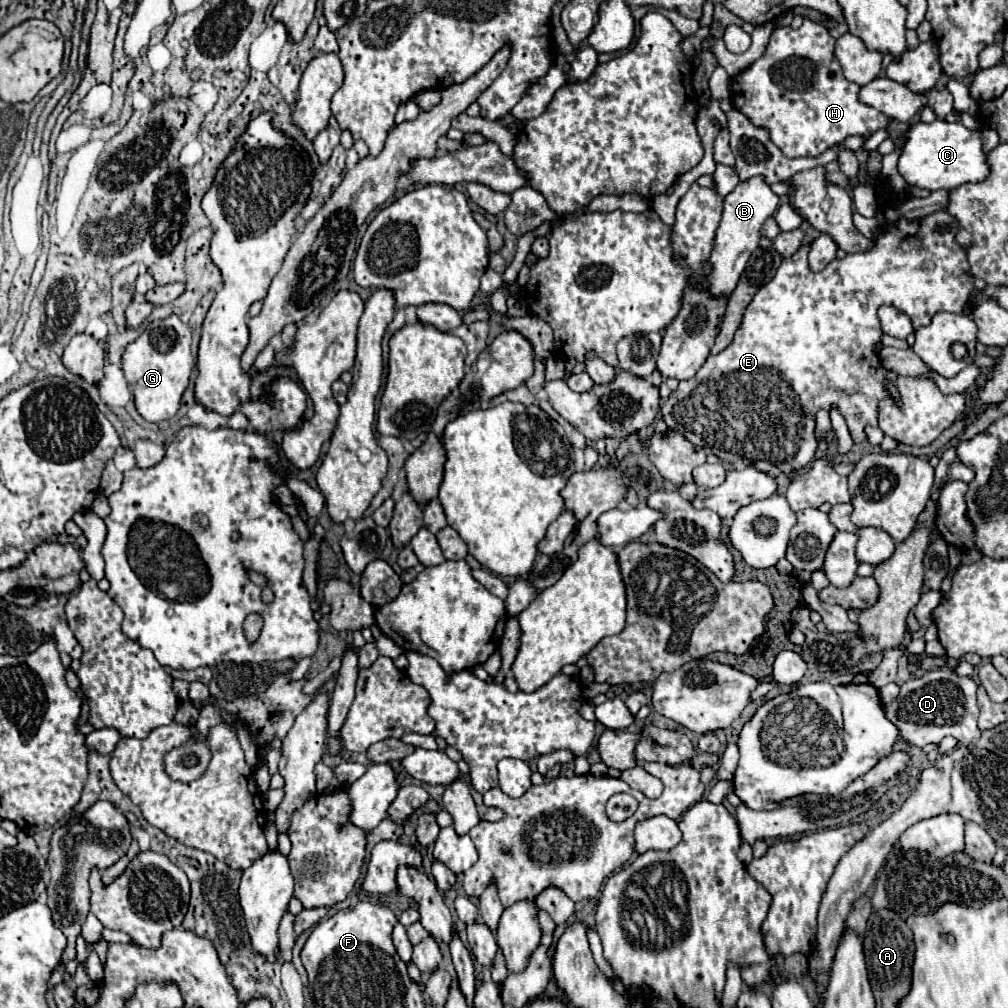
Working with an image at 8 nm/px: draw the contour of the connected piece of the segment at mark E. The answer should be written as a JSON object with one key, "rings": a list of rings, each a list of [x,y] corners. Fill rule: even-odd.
{"rings":[[[945,209],[943,211],[935,211],[923,219],[915,219],[915,221],[907,221],[907,219],[899,219],[897,223],[889,225],[879,237],[877,237],[877,245],[875,249],[867,251],[867,253],[853,253],[853,255],[847,255],[845,259],[833,259],[825,269],[821,271],[811,271],[809,269],[809,263],[807,263],[807,255],[809,255],[809,243],[803,245],[793,257],[787,257],[783,259],[783,263],[779,265],[775,277],[763,285],[751,305],[747,307],[745,311],[745,317],[743,317],[743,323],[739,327],[739,331],[735,333],[735,339],[733,343],[723,349],[721,353],[717,355],[711,355],[707,359],[707,363],[697,371],[695,377],[691,379],[685,379],[685,381],[679,381],[679,387],[669,395],[669,399],[663,403],[661,407],[661,415],[667,423],[667,429],[673,429],[673,431],[679,431],[681,435],[685,435],[691,443],[695,445],[707,445],[707,449],[717,455],[721,461],[725,463],[731,463],[731,465],[739,465],[739,467],[745,467],[745,465],[753,465],[753,467],[759,467],[759,471],[767,471],[767,473],[793,473],[793,471],[801,471],[805,469],[813,459],[815,459],[815,451],[817,451],[817,437],[815,437],[815,413],[819,409],[827,409],[831,411],[833,407],[837,407],[837,411],[845,417],[847,421],[847,427],[851,431],[851,437],[855,443],[861,443],[867,439],[865,435],[865,427],[877,427],[877,417],[879,417],[879,403],[887,397],[893,397],[897,407],[899,407],[899,391],[897,391],[897,375],[891,373],[889,369],[885,369],[881,363],[879,363],[879,355],[877,355],[877,347],[879,347],[879,339],[881,339],[881,331],[879,331],[879,323],[877,323],[877,309],[881,305],[893,305],[897,311],[903,311],[913,327],[923,327],[927,323],[931,323],[931,317],[939,311],[951,311],[951,313],[961,313],[965,303],[969,301],[971,293],[973,293],[973,281],[971,277],[967,275],[969,273],[969,263],[967,263],[967,257],[965,257],[965,249],[961,245],[957,245],[955,241],[955,235],[959,231],[959,223],[955,217],[951,217]],[[855,291],[863,291],[867,295],[867,307],[863,307],[857,299],[855,299]]]}

